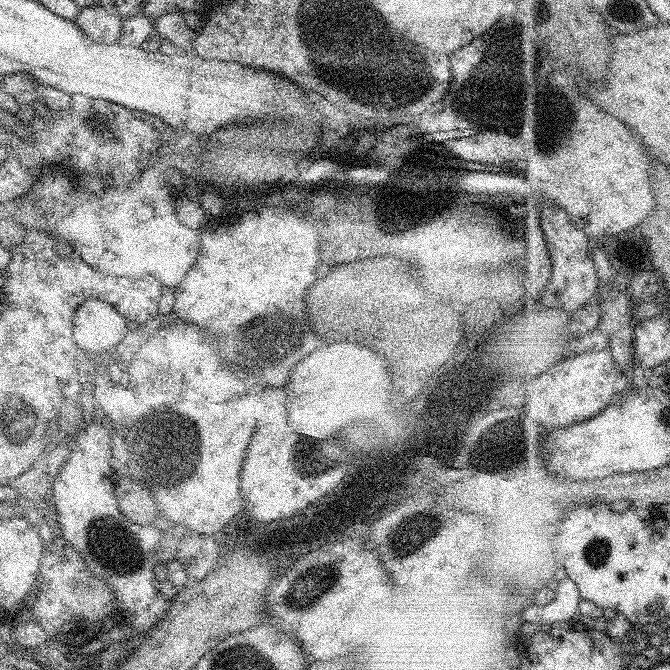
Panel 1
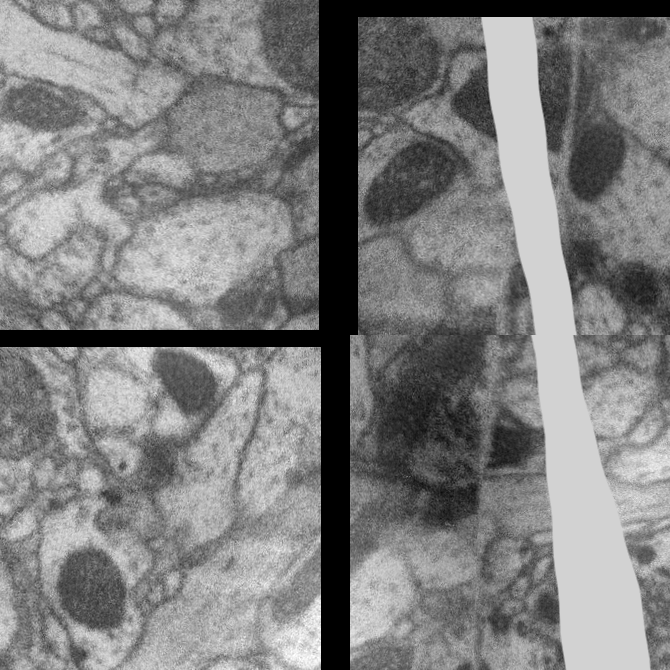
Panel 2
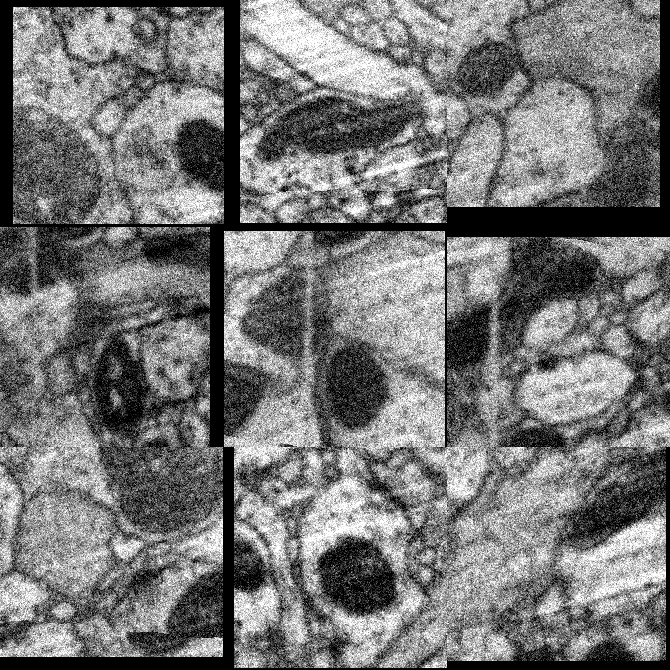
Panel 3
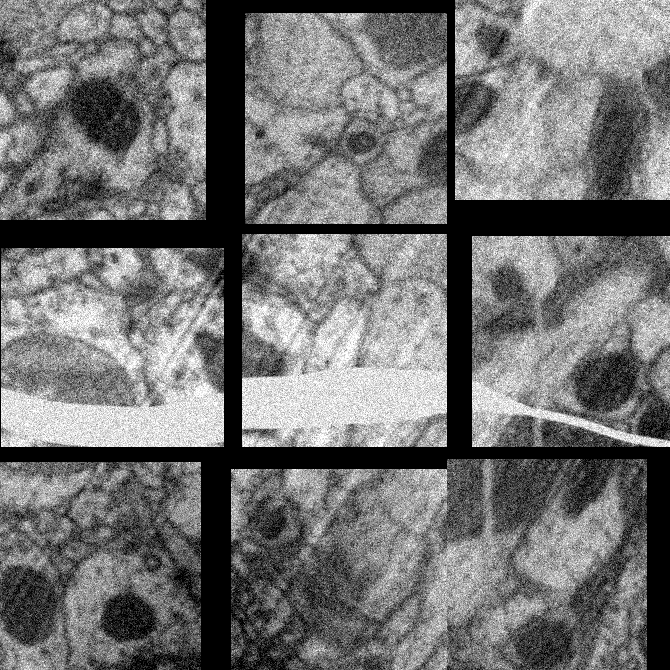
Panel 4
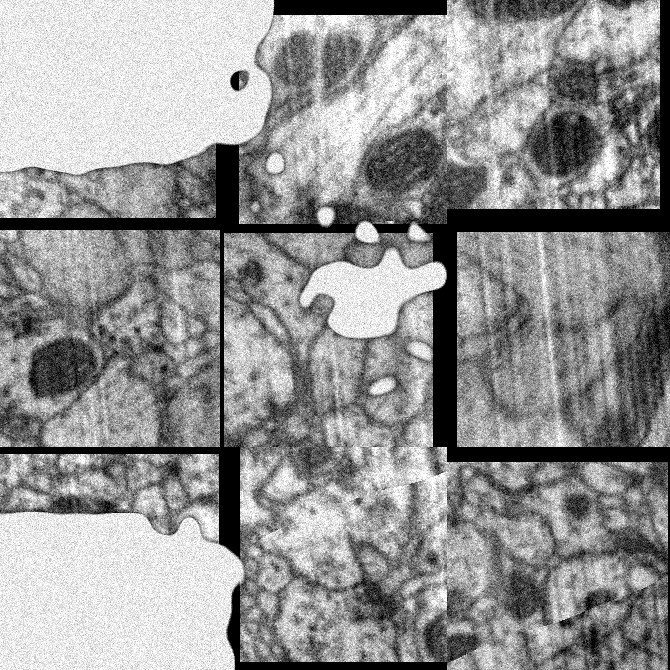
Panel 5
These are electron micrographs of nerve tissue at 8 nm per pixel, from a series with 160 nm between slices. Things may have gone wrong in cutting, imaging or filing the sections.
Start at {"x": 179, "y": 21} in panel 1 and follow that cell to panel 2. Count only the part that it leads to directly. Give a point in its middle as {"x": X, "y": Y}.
{"x": 135, "y": 47}

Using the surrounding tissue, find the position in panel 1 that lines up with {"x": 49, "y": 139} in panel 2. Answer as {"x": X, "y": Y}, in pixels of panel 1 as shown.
{"x": 120, "y": 159}

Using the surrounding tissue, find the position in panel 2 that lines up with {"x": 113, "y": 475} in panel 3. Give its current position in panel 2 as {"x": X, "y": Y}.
{"x": 288, "y": 47}

